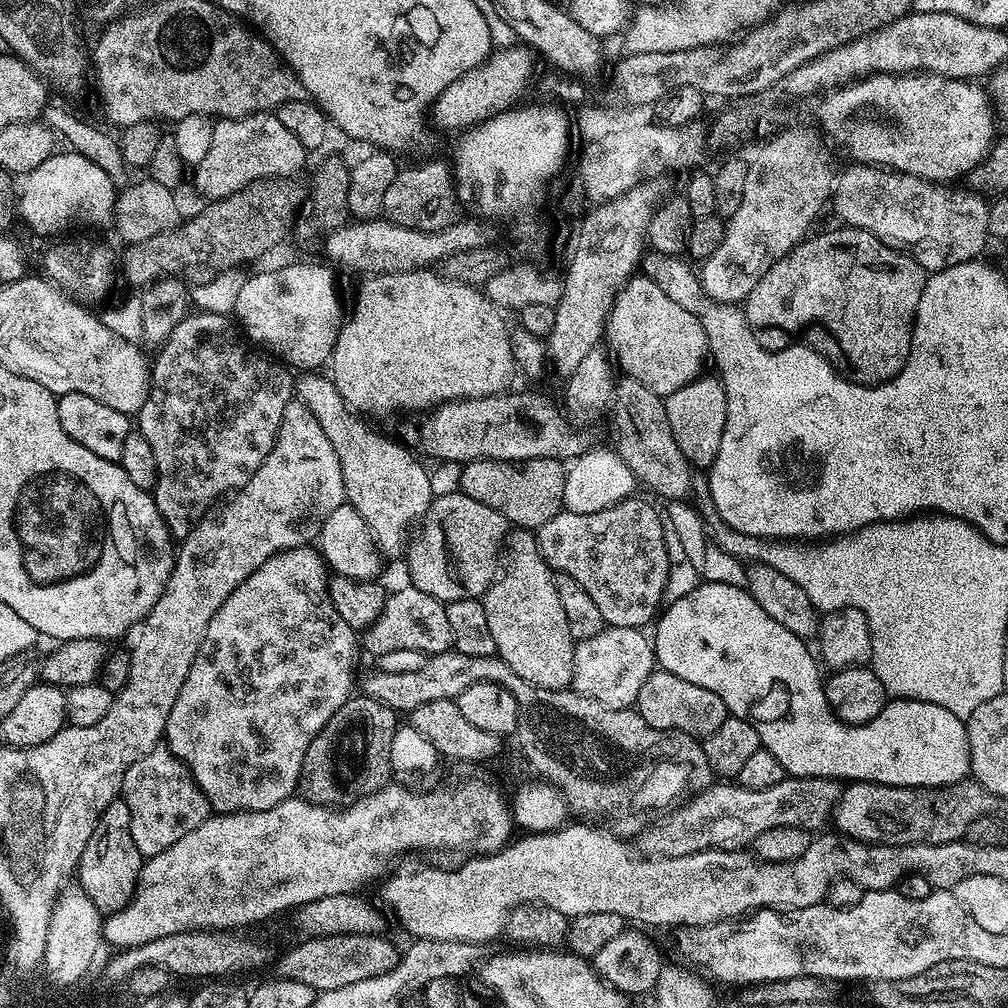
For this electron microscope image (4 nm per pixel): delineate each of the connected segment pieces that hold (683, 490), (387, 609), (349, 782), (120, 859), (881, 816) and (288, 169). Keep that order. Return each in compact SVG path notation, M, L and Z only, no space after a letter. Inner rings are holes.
M623 375L613 387L609 414L613 451L626 462L637 481L664 497L665 501L685 499L694 474L691 464L674 439L663 397L654 394L633 376Z
M411 586L400 588L397 592L389 591L376 620L363 629L362 648L363 651L365 648L372 658L390 654L390 650L418 650L427 652L429 656L449 651L452 648L452 631L450 618L446 618L445 601L430 594L422 594L422 590Z
M363 694L353 695L352 699L341 706L338 714L334 714L334 718L326 722L326 726L318 730L314 742L310 742L306 750L306 758L302 758L300 767L299 795L312 804L323 804L339 810L348 807L349 804L356 804L364 797L377 792L389 783L394 772L390 748L397 727L398 713L393 708L382 706L382 702L374 702L369 696Z
M123 798L111 800L106 810L102 810L94 834L90 834L90 842L86 842L86 850L82 850L78 869L79 891L88 895L100 913L120 912L132 901L144 861L138 846L134 846L134 834L130 834L130 810L126 802Z
M852 782L841 791L840 797L837 798L835 807L833 808L830 820L834 825L835 831L842 836L848 836L852 840L861 840L863 844L885 844L886 846L910 846L911 844L949 844L955 840L964 840L968 835L968 827L970 822L974 822L974 818L985 815L984 800L986 801L986 793L984 787L975 782L961 782L952 785L951 788L903 788L902 786L886 786L885 784L862 784Z
M257 112L255 116L220 118L212 125L210 150L200 164L195 165L196 188L211 202L230 198L243 188L261 182L284 182L287 176L304 168L306 149L272 112Z

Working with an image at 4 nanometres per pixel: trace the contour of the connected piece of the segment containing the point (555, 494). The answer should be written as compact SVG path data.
M538 458L537 460L469 460L467 464L459 469L460 484L459 491L466 494L466 498L474 498L474 502L482 502L482 506L490 506L494 510L498 510L498 514L502 514L509 525L515 526L520 530L535 530L540 528L546 522L550 522L550 518L554 518L564 508L564 473L565 465L559 459Z

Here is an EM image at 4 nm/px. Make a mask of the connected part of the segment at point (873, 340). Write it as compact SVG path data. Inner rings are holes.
M839 227L834 229L833 232L820 232L817 236L815 234L809 235L801 240L795 248L791 248L777 264L770 266L770 270L766 270L766 274L762 274L758 286L754 286L754 290L750 290L748 299L743 301L744 317L748 320L748 325L754 334L754 338L758 338L758 342L766 350L777 352L783 348L789 348L791 344L803 342L809 348L816 349L829 364L833 366L844 364L842 375L848 380L853 380L855 384L884 384L887 380L893 380L902 370L902 366L906 366L906 362L910 358L912 328L916 324L918 302L922 302L922 290L926 286L929 273L922 267L915 256L901 250L899 247L879 240L874 233L867 232L865 228Z

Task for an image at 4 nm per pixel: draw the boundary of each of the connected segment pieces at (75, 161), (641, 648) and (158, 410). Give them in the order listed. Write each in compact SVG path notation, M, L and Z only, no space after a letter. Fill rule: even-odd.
M57 151L51 157L50 166L27 173L18 192L19 219L24 219L40 236L56 236L75 224L85 224L88 228L111 225L116 215L118 189L106 170L78 152L65 151Z
M605 627L594 638L576 641L572 688L607 708L632 708L642 682L654 670L654 644L639 628Z
M196 310L185 316L182 322L178 322L178 326L174 326L174 334L170 334L168 341L161 345L157 352L160 353L157 354L156 361L152 360L150 364L148 397L138 413L138 419L140 419L140 424L138 420L138 431L146 438L146 442L150 442L150 450L154 450L156 486L151 489L151 494L152 499L156 501L158 514L164 519L165 526L173 537L183 538L189 536L196 529L197 524L211 513L208 511L215 506L216 499L223 492L232 494L243 488L244 483L258 470L258 466L262 466L266 454L270 454L276 441L276 435L282 422L282 414L294 398L294 376L291 376L293 373L279 359L253 347L242 335L241 329L228 316L213 312Z

